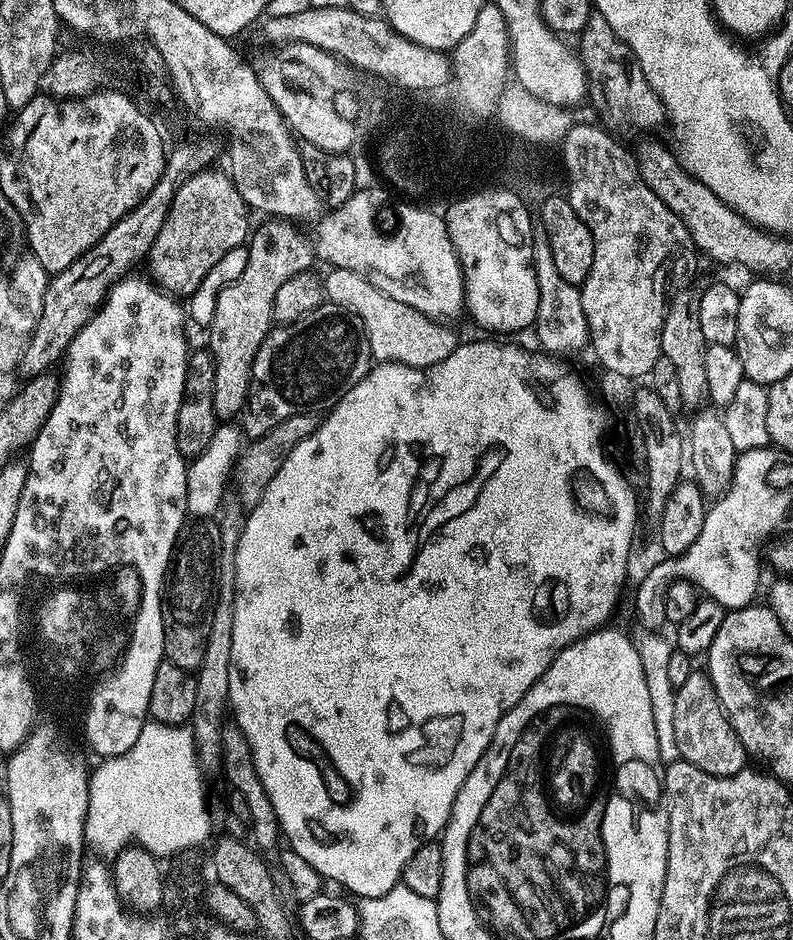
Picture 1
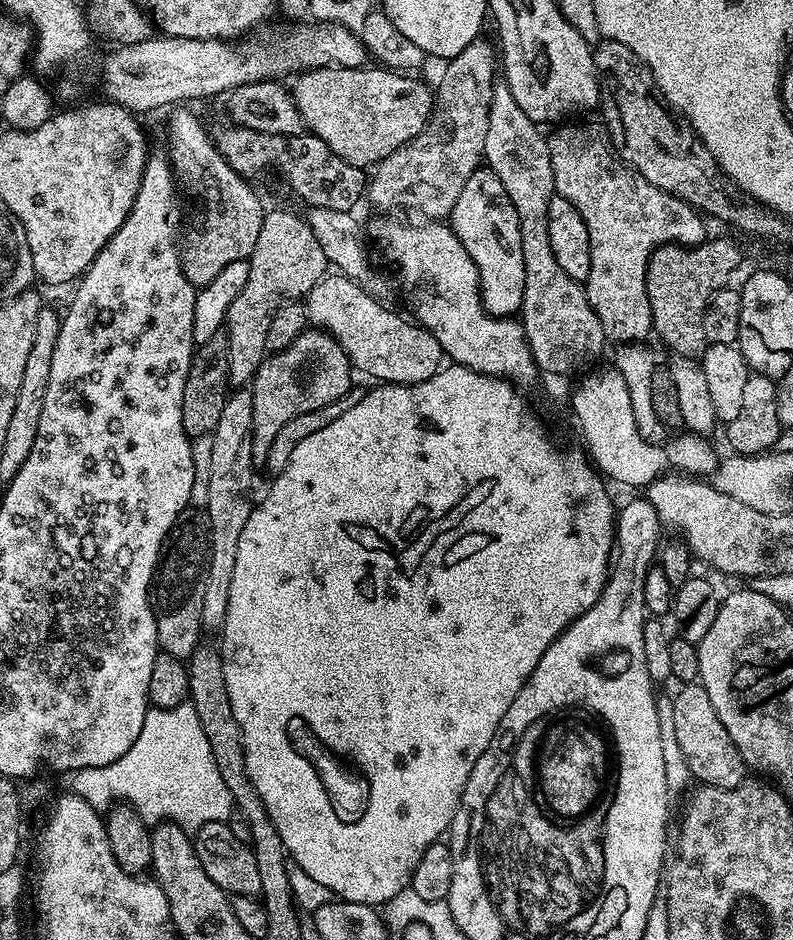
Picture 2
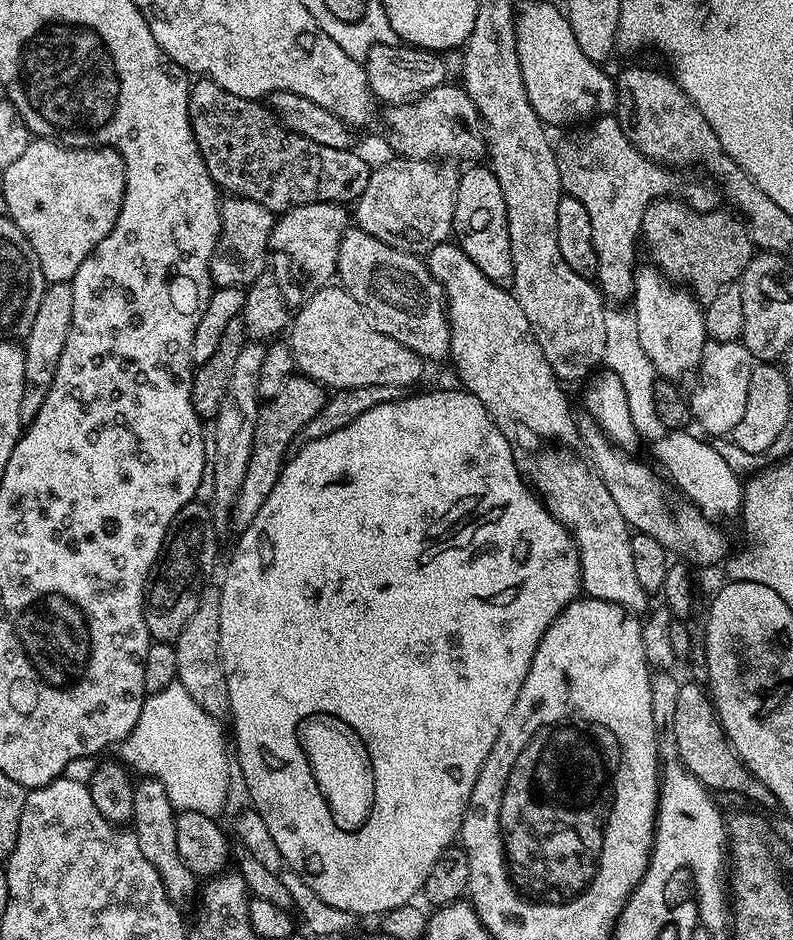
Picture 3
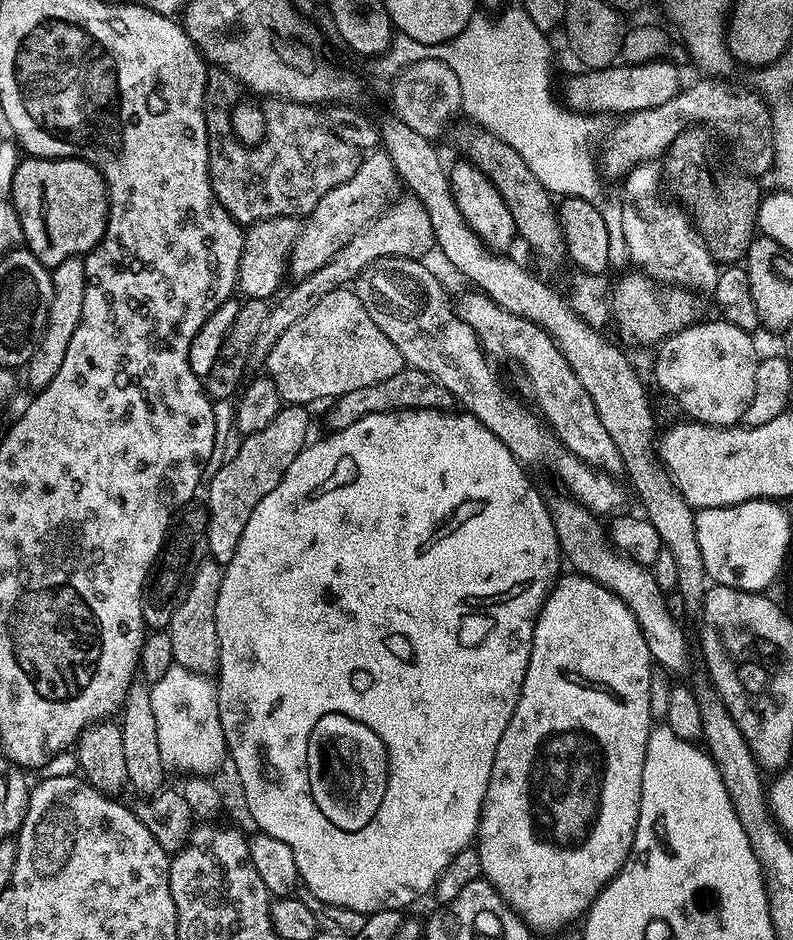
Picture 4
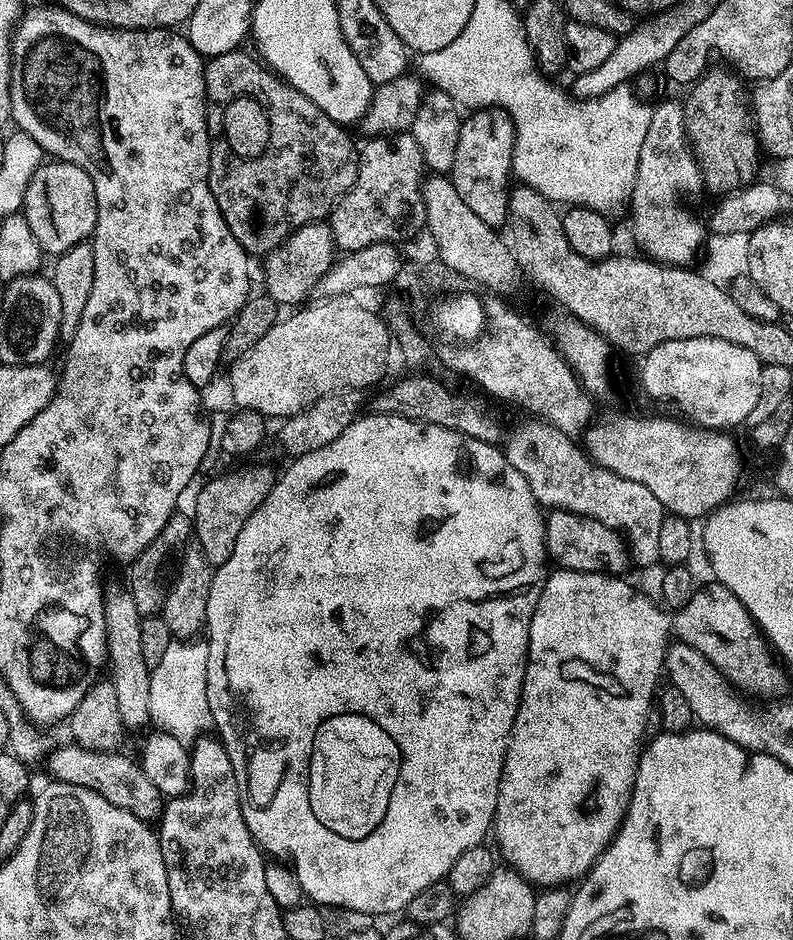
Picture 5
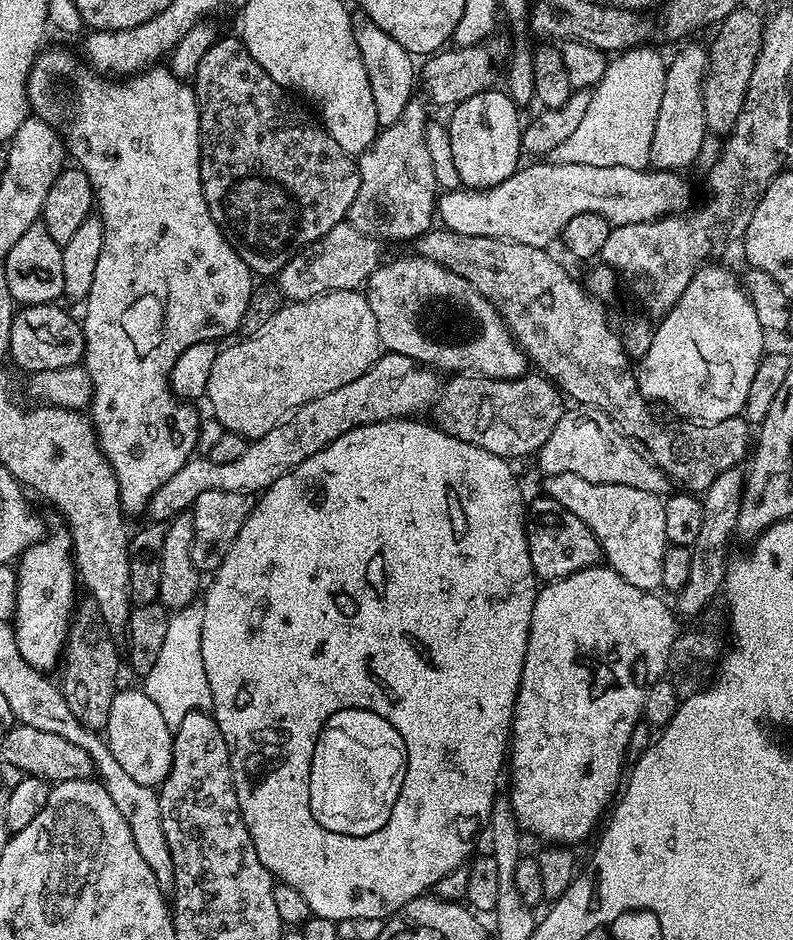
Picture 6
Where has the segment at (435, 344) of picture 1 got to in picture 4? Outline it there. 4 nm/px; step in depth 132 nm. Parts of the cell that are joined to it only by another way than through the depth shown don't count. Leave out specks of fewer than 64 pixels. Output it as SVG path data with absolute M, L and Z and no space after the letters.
M341 286L326 294L326 298L322 298L322 302L310 310L310 314L294 322L294 326L290 326L290 330L286 330L286 334L274 342L266 361L266 372L278 386L281 401L312 406L315 400L328 402L342 394L350 394L350 390L358 390L358 386L374 386L374 382L391 378L405 366L398 346L394 346L394 342L382 334L374 318L370 318L370 314L360 304L355 291L351 287Z

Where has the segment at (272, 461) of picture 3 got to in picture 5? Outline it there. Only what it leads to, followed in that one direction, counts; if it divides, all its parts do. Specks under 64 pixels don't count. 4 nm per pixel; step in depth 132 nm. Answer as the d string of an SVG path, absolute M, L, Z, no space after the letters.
M248 464L245 468L236 468L233 472L224 472L213 480L208 480L196 496L194 511L194 536L198 546L209 564L220 567L233 553L238 534L246 526L246 518L266 502L266 494L276 485L277 469L268 464Z

